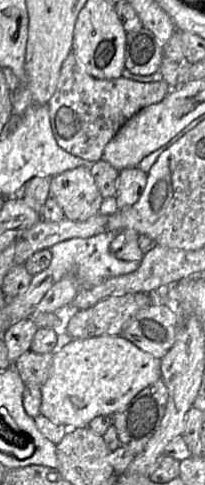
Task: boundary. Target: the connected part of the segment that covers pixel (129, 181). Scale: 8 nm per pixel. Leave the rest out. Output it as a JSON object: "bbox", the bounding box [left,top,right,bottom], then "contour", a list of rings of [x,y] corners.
{"bbox":[114,167,148,209],"contour":[[[129,167],[119,171],[117,179],[117,189],[114,195],[118,209],[132,206],[142,195],[148,173],[138,167]]]}

